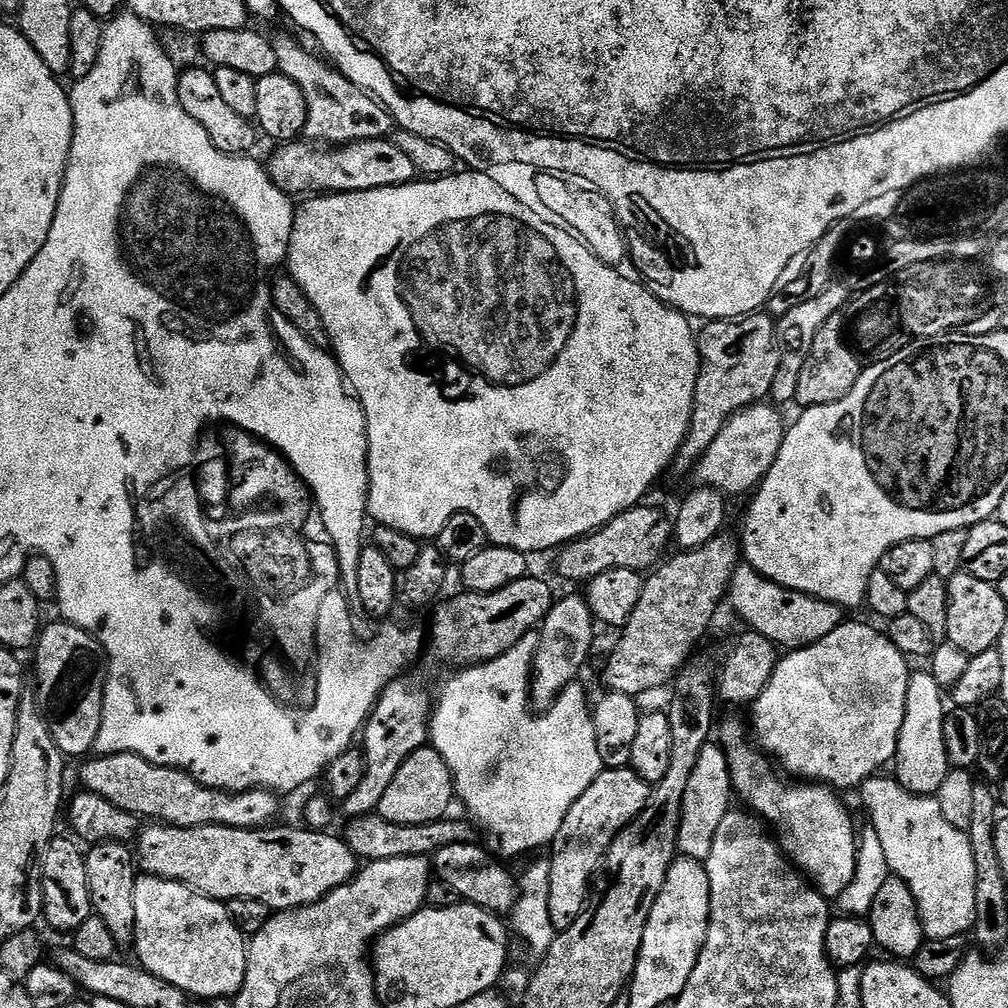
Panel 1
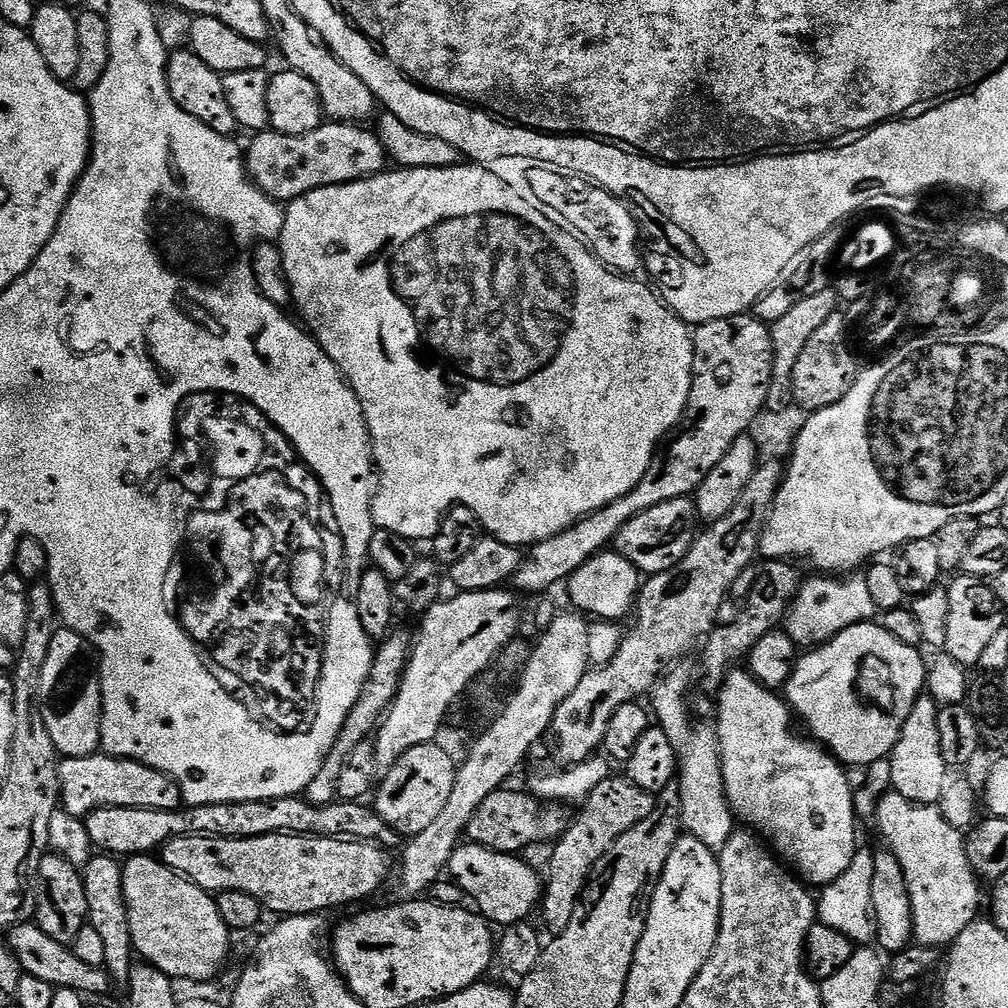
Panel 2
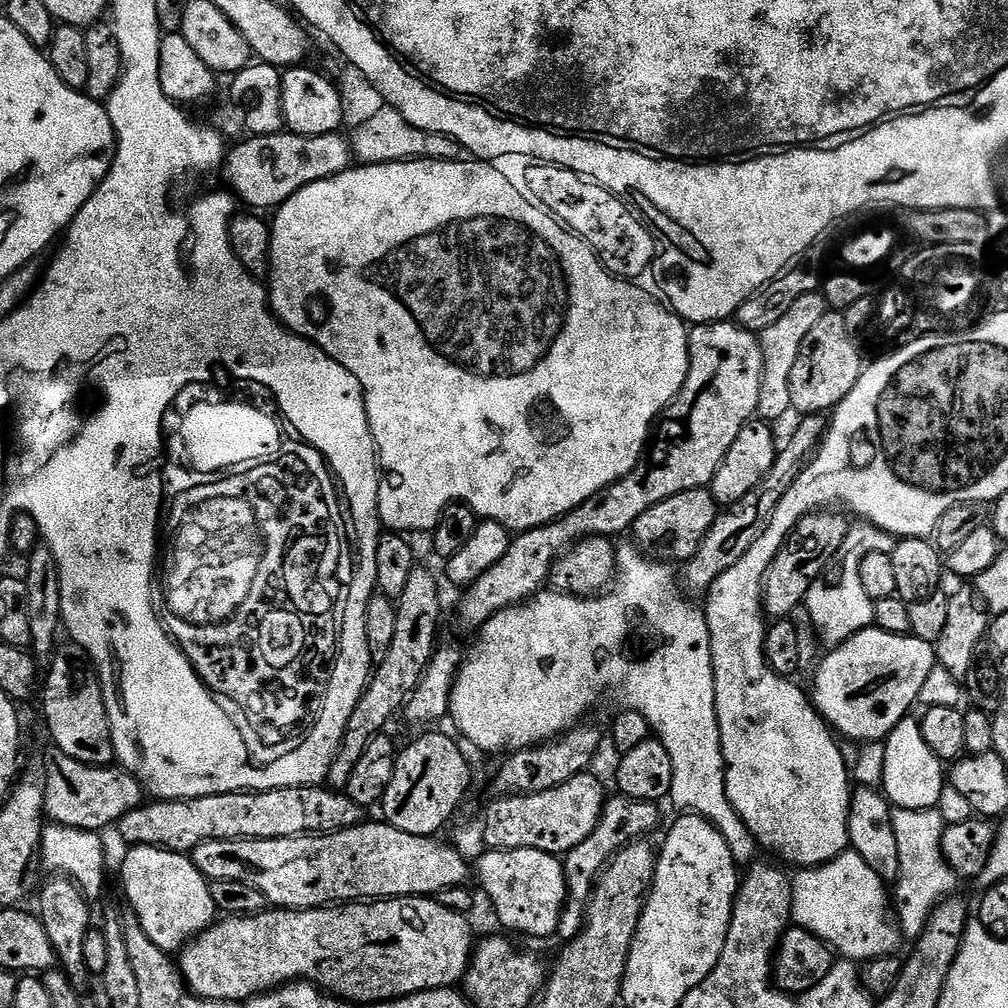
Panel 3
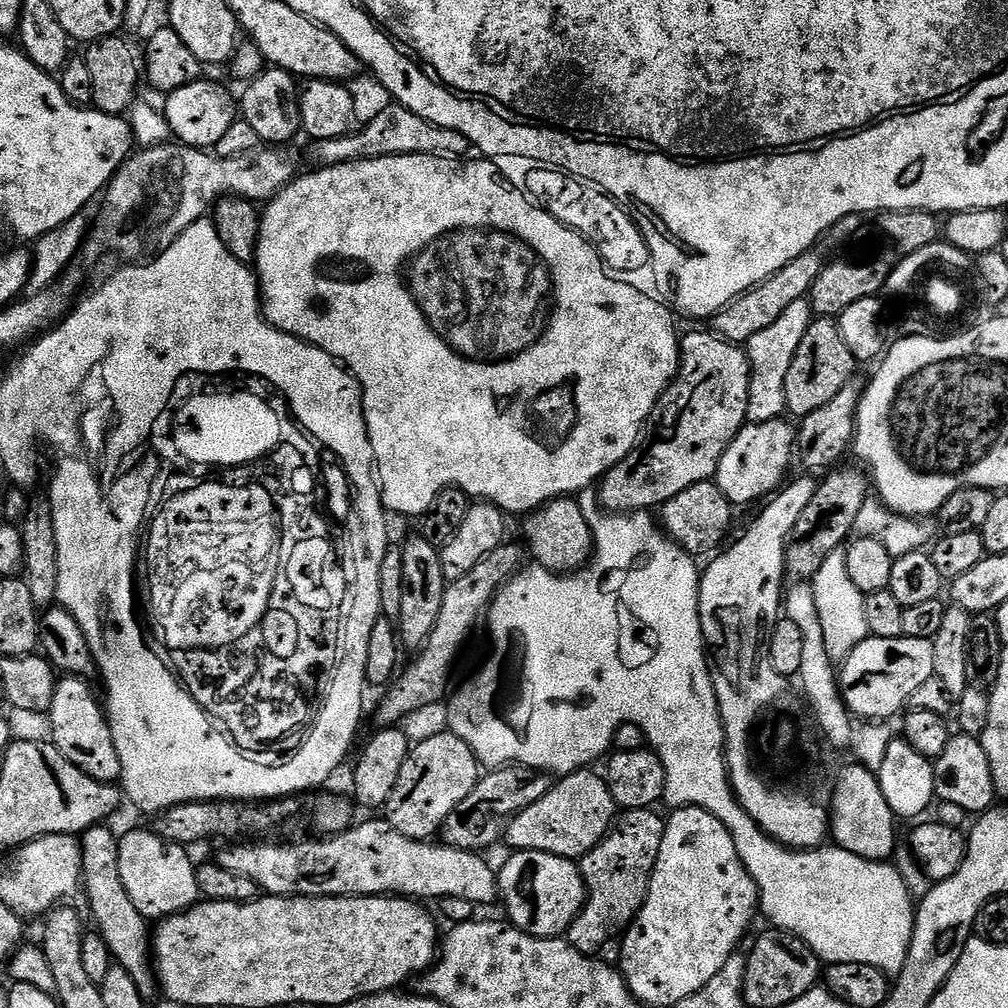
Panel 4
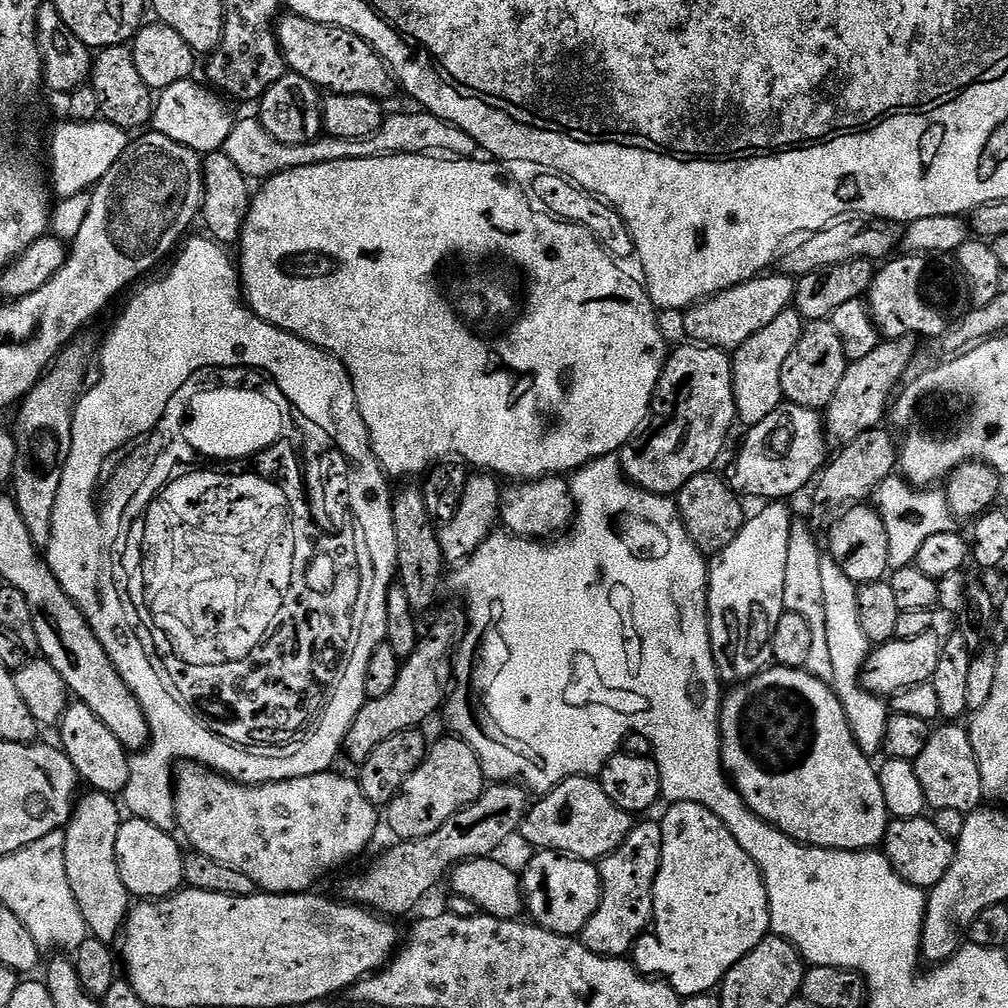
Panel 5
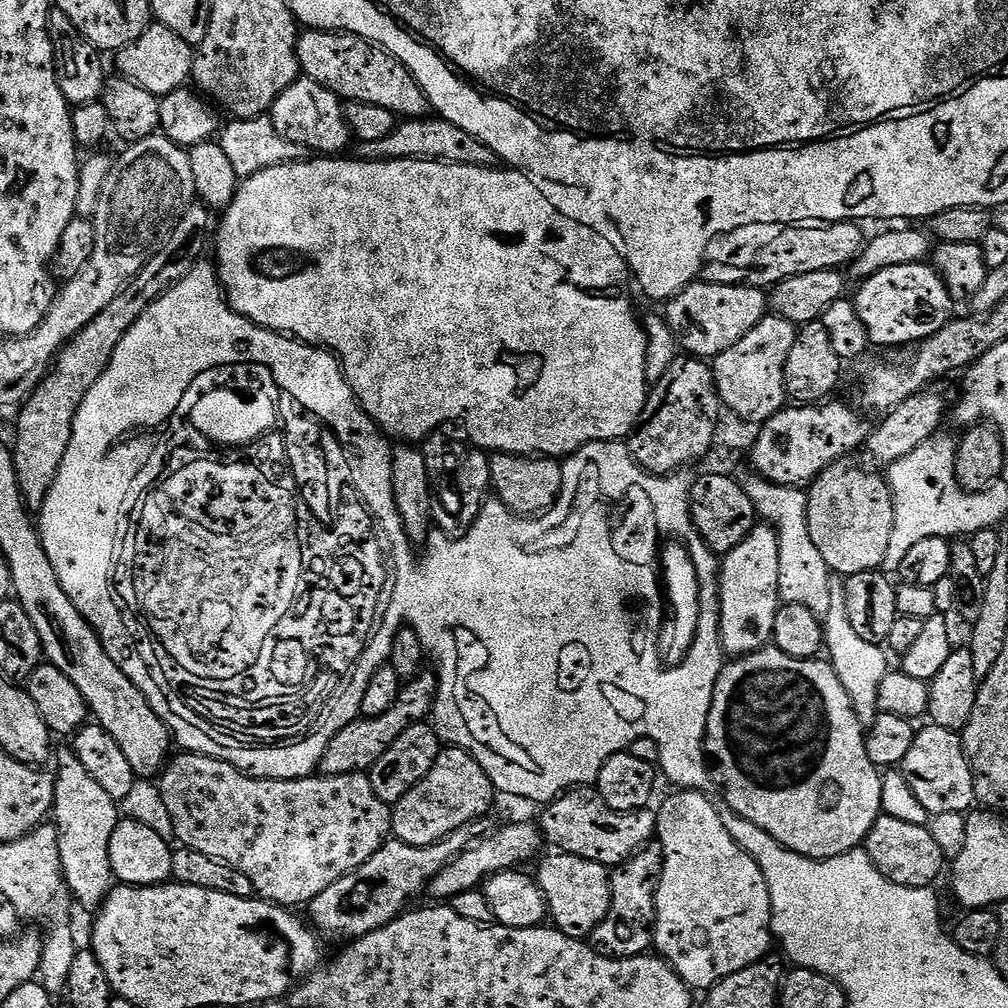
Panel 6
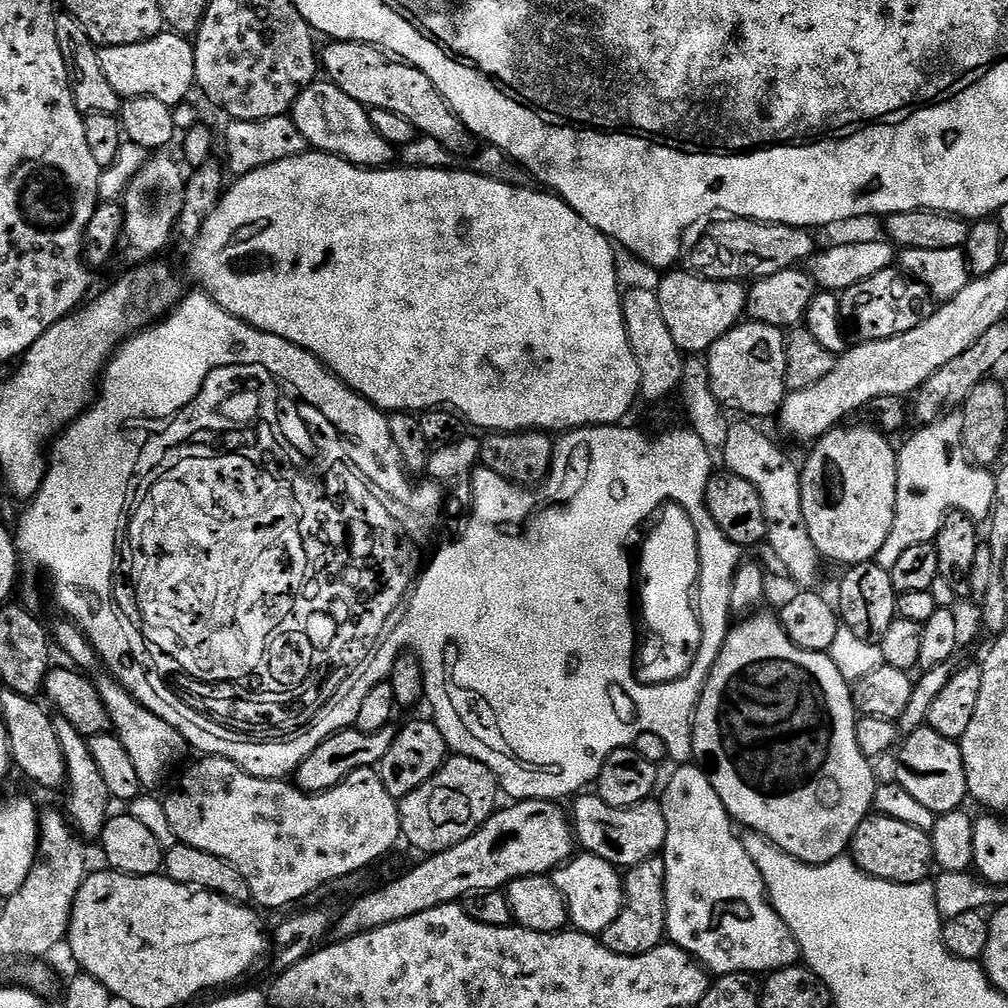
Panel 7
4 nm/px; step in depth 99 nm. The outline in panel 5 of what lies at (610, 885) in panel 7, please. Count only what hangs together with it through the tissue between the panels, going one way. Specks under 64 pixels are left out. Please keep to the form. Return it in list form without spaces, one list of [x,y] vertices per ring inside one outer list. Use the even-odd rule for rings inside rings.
[[[559,852],[535,853],[536,857],[522,868],[524,906],[529,916],[540,927],[554,934],[573,938],[594,918],[600,901],[600,870],[591,860],[579,860],[573,856],[561,856]]]

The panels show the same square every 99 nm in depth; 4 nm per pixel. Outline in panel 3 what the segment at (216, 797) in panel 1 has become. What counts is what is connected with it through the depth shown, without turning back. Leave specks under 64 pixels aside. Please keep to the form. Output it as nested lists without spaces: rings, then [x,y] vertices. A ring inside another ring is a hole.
[[[55,746],[49,749],[44,756],[42,787],[44,810],[51,823],[100,832],[107,824],[115,825],[123,816],[130,814],[130,810],[145,803],[146,793],[132,773],[119,766],[83,764]]]

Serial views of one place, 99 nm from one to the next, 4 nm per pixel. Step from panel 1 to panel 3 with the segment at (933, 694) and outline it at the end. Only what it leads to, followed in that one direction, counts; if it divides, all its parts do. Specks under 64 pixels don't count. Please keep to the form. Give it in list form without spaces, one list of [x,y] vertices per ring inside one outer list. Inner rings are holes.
[[[915,715],[905,716],[898,726],[883,741],[886,750],[886,770],[882,781],[882,792],[893,809],[906,810],[935,809],[946,786],[945,765],[936,757],[934,750],[926,746],[919,719]]]

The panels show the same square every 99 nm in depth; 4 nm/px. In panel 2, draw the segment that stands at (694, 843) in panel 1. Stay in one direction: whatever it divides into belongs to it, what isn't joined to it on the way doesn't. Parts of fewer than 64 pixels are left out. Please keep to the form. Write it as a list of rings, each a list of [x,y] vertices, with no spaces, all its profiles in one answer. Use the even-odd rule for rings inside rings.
[[[686,664],[675,665],[655,686],[650,701],[659,718],[659,727],[666,730],[678,763],[678,783],[682,794],[680,823],[687,835],[698,838],[714,850],[725,848],[732,838],[734,817],[724,793],[724,775],[720,769],[720,745],[713,727],[692,726],[686,698],[692,682],[692,672]]]

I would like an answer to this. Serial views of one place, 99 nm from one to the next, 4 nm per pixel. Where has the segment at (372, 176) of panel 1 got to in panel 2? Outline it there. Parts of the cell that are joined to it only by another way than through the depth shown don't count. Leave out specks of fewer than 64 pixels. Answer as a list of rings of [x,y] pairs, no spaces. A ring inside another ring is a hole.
[[[325,122],[318,130],[301,136],[265,130],[251,139],[252,145],[246,148],[248,177],[273,202],[291,202],[319,188],[364,180],[385,171],[390,164],[388,151],[375,131],[367,132],[356,122]]]

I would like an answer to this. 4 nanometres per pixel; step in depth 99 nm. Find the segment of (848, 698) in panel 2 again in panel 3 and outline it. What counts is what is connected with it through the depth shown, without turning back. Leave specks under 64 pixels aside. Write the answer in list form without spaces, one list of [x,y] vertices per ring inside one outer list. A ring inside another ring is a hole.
[[[875,626],[854,634],[844,644],[831,649],[827,655],[815,669],[816,681],[810,687],[810,699],[826,723],[841,737],[844,735],[843,739],[848,742],[880,742],[887,738],[894,726],[898,726],[898,722],[902,722],[913,711],[912,707],[917,707],[926,677],[930,670],[938,666],[936,650],[930,642],[922,642],[922,638],[911,634],[886,634],[886,630]]]

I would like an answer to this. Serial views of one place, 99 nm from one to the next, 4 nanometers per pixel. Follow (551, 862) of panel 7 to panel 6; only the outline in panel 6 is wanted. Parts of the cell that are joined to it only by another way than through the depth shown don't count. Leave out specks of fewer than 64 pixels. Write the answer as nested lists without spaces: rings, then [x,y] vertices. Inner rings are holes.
[[[535,823],[508,824],[505,828],[499,828],[489,832],[483,840],[476,841],[471,848],[455,856],[442,870],[438,870],[426,889],[427,895],[436,899],[433,901],[450,902],[466,890],[479,889],[494,874],[505,872],[508,868],[519,869],[527,860],[535,861],[541,855],[542,833]]]

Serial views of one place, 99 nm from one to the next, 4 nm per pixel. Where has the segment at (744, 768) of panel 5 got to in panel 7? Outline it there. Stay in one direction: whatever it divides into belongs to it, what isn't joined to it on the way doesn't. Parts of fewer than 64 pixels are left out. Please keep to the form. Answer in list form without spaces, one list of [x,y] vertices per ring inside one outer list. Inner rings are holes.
[[[757,611],[741,619],[744,621],[737,628],[736,625],[729,627],[728,637],[724,640],[707,682],[704,683],[704,691],[700,694],[700,701],[693,714],[692,754],[695,763],[707,772],[714,790],[718,790],[718,798],[722,798],[722,806],[726,806],[728,815],[737,825],[745,824],[743,827],[747,831],[766,837],[770,842],[774,842],[774,846],[778,846],[786,854],[790,854],[795,860],[800,860],[804,864],[828,864],[831,860],[841,859],[849,851],[858,826],[862,826],[864,819],[873,811],[878,787],[876,772],[872,769],[875,767],[873,761],[867,760],[862,750],[858,750],[856,733],[858,713],[853,685],[846,678],[842,678],[842,670],[834,666],[829,653],[811,652],[794,646],[794,642],[790,642],[786,630],[780,625],[779,615],[772,613],[771,616],[764,611]]]

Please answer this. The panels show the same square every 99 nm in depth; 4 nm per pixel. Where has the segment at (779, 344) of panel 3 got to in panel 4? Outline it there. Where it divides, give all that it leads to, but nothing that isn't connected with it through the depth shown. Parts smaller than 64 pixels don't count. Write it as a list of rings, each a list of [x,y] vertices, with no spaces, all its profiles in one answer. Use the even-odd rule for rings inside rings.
[[[807,299],[793,302],[783,313],[778,322],[766,326],[759,334],[754,334],[746,345],[748,365],[750,366],[750,394],[748,395],[749,424],[761,424],[779,420],[786,412],[786,374],[790,371],[790,362],[806,338],[814,319],[811,303]]]

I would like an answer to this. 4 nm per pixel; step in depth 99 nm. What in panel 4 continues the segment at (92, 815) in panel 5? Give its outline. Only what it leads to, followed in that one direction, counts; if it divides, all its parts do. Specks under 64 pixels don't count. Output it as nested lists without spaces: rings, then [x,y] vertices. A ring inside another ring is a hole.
[[[108,826],[87,828],[79,837],[80,865],[82,866],[82,896],[88,899],[88,908],[92,911],[95,931],[106,942],[113,961],[134,978],[134,986],[138,986],[138,994],[149,1002],[158,996],[158,981],[146,947],[146,937],[150,928],[142,914],[138,914],[134,902],[130,902],[130,894],[126,894],[126,886],[122,886],[122,874],[118,874],[117,833],[112,833]]]

